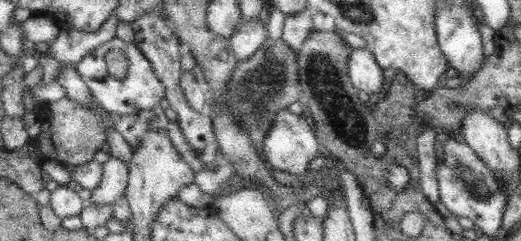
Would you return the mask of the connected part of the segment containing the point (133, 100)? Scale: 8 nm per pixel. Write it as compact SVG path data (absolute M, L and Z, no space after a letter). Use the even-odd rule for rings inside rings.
M117 36L109 42L98 46L87 56L83 57L77 64L77 70L86 82L86 85L90 88L95 101L116 117L149 111L158 107L162 103L162 99L166 99L166 88L160 79L158 79L154 71L154 66L146 57L146 54L140 50L138 45L128 45L128 43L124 43ZM112 49L122 50L129 59L129 74L124 79L116 79L109 72L106 56Z

